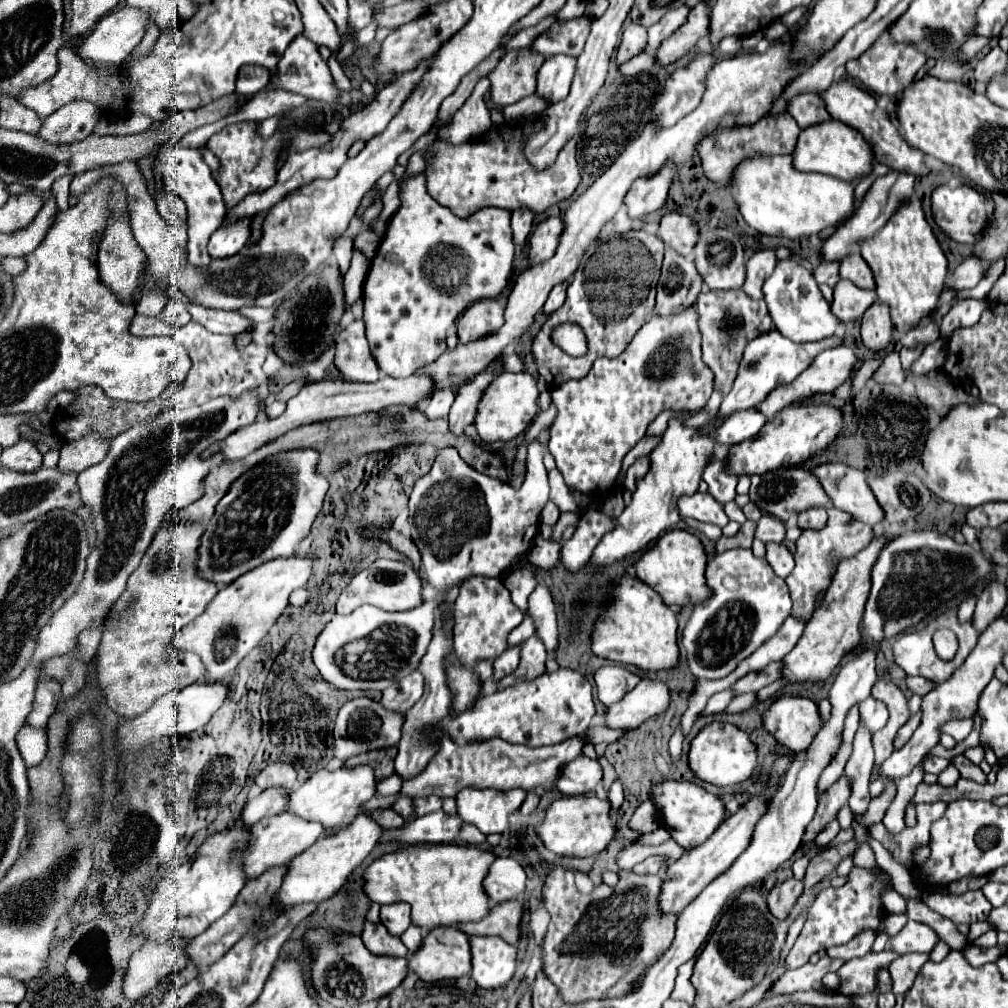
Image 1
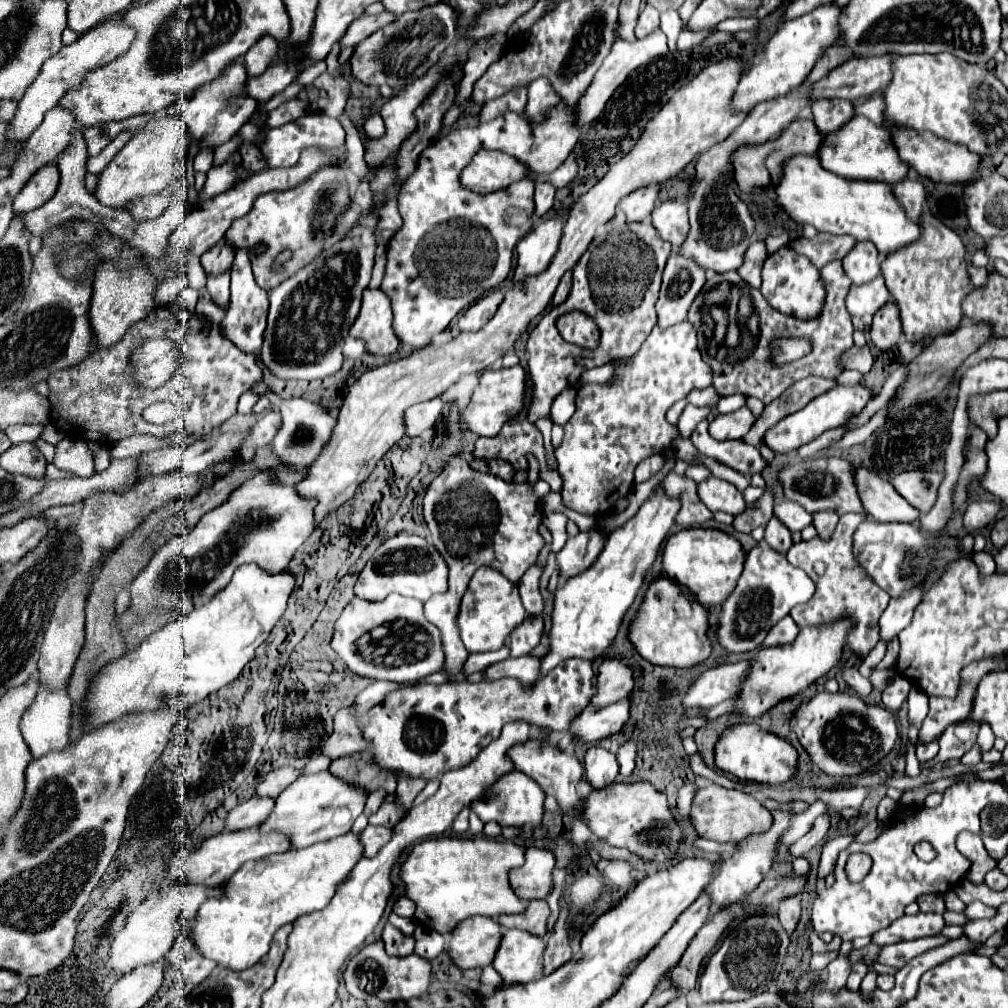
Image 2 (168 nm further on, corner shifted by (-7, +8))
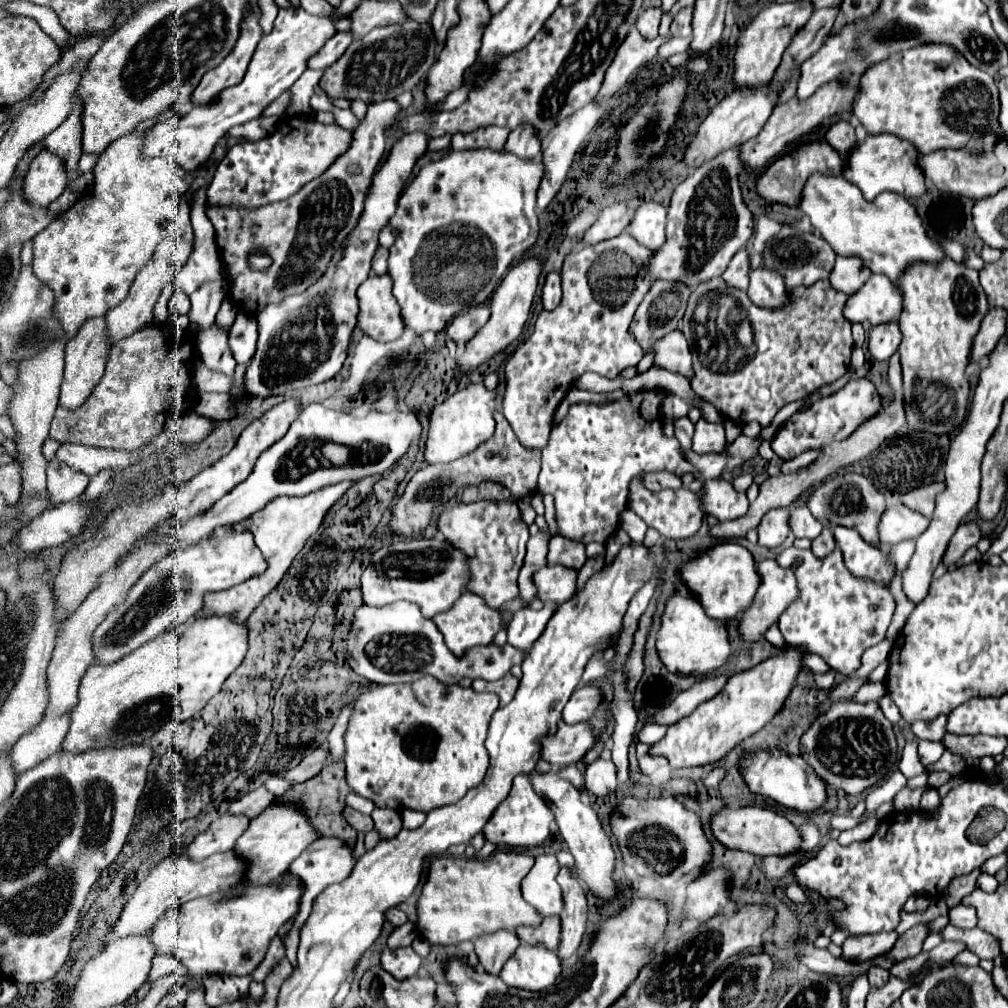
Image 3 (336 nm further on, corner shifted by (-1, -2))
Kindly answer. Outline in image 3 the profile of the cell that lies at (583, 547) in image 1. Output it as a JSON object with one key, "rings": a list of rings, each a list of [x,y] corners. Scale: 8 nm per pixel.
{"rings":[[[547,565],[533,573],[533,583],[537,585],[535,597],[543,603],[565,603],[571,599],[577,587],[577,571],[563,565]]]}

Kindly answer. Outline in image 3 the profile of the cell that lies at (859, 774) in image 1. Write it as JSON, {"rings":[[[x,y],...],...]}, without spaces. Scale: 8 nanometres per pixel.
{"rings":[[[805,653],[805,655],[801,655],[801,663],[807,667],[807,669],[811,669],[813,673],[823,673],[823,671],[827,671],[827,663],[817,655],[817,653]]]}

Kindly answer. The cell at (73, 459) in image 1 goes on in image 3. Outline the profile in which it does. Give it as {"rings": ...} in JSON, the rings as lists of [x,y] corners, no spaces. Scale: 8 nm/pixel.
{"rings":[[[57,459],[49,461],[47,491],[49,491],[49,501],[53,505],[79,499],[87,487],[87,483],[89,483],[87,475],[63,465]]]}

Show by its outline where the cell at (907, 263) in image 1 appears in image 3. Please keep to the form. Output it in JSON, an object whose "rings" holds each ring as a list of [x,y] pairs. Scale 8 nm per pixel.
{"rings":[[[945,259],[937,265],[911,265],[903,273],[899,289],[903,293],[903,311],[899,317],[903,341],[899,345],[899,355],[903,367],[907,425],[913,431],[949,435],[967,419],[967,365],[971,363],[973,337],[989,311],[987,295],[979,283],[977,271],[961,267],[953,259]]]}

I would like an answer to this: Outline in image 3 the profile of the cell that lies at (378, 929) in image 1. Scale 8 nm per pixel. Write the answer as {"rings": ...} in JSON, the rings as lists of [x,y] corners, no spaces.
{"rings":[[[411,947],[385,949],[381,955],[381,965],[395,979],[409,979],[409,977],[417,975],[417,971],[421,967],[421,957]]]}

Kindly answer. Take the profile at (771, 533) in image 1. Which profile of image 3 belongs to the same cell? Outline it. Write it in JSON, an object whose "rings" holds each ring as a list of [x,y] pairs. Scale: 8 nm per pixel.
{"rings":[[[791,507],[791,531],[795,537],[805,537],[805,539],[815,539],[821,535],[823,525],[811,515],[807,507]]]}

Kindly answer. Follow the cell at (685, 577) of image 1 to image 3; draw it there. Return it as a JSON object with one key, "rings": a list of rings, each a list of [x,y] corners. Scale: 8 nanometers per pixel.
{"rings":[[[737,543],[713,545],[705,551],[705,555],[685,563],[681,569],[681,577],[689,585],[689,589],[699,595],[699,601],[705,607],[707,615],[719,621],[731,621],[739,617],[747,609],[747,603],[751,603],[751,599],[755,597],[755,591],[759,587],[755,559],[745,547]]]}

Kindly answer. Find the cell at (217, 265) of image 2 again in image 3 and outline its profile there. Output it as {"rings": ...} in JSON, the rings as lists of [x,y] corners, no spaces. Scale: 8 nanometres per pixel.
{"rings":[[[215,281],[215,283],[205,283],[191,295],[191,311],[189,311],[189,321],[191,329],[195,333],[203,331],[203,327],[209,327],[215,323],[215,315],[221,307],[221,301],[225,299],[225,283]]]}

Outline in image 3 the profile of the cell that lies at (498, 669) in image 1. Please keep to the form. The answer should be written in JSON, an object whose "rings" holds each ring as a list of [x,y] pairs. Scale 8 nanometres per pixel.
{"rings":[[[547,603],[539,611],[521,609],[519,613],[515,613],[513,621],[509,623],[507,643],[527,653],[533,647],[533,643],[539,639],[543,629],[547,627],[547,621],[555,613],[555,607],[557,607],[555,603]]]}

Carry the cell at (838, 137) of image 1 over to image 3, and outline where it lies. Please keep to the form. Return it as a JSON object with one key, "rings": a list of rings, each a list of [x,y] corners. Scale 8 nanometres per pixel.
{"rings":[[[869,135],[863,143],[859,143],[849,155],[849,167],[843,177],[857,185],[865,199],[875,199],[883,191],[899,193],[905,199],[917,199],[927,191],[925,175],[917,165],[919,149],[911,147],[911,143],[895,137],[895,135]]]}

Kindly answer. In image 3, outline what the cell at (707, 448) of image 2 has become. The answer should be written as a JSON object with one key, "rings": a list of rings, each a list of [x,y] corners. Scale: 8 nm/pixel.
{"rings":[[[677,417],[673,421],[673,425],[675,425],[675,437],[681,443],[681,447],[691,449],[691,439],[693,439],[693,431],[695,431],[695,425],[691,423],[691,419],[689,417]]]}

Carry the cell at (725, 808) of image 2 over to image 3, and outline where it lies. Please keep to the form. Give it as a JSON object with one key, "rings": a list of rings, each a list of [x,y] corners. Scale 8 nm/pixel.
{"rings":[[[727,807],[713,815],[711,829],[715,837],[721,841],[721,845],[725,845],[727,849],[739,849],[739,851],[747,851],[759,857],[767,857],[767,855],[787,857],[801,851],[799,829],[791,821],[787,821],[783,815],[769,809],[761,809],[761,807],[745,807],[737,811]]]}

